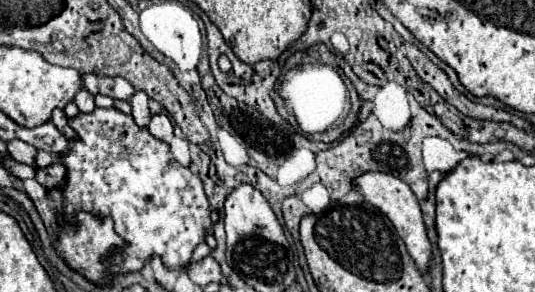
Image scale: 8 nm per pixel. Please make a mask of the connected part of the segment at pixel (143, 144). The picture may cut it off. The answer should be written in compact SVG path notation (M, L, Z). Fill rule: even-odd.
M96 107L90 113L78 113L68 123L74 129L76 139L68 139L70 151L68 155L60 155L60 161L66 167L66 181L62 187L64 217L76 225L76 211L88 211L96 217L102 215L114 221L114 231L124 239L126 249L110 251L110 255L104 259L108 263L108 271L136 273L154 255L158 255L168 269L182 269L188 265L196 245L202 243L208 233L212 233L210 203L200 177L172 157L168 143L150 135L146 127L138 127L132 115L126 115L114 107Z

